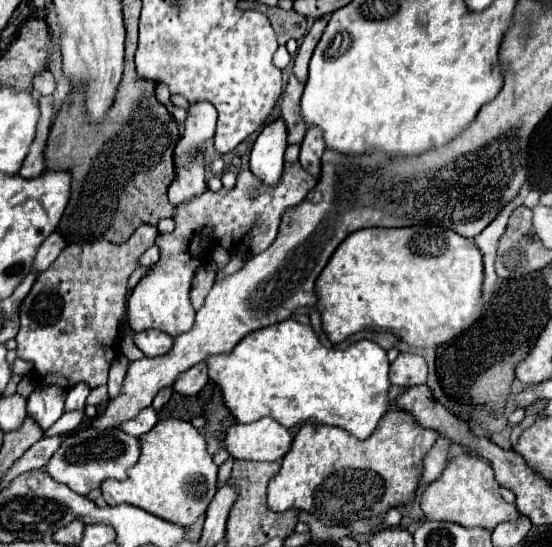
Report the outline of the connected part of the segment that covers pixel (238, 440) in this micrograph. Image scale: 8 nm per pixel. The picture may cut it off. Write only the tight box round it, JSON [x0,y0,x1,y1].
[224,417,292,461]

